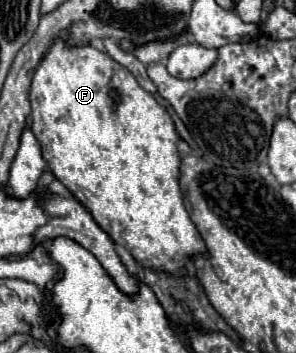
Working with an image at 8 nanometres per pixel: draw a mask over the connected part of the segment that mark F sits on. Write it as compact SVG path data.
M55 39L55 47L51 47L51 51L47 51L47 55L39 61L39 67L33 71L29 101L31 101L31 131L37 137L37 141L41 143L41 151L43 151L43 159L47 161L47 167L73 193L73 197L79 199L79 203L93 215L97 225L117 245L123 245L135 257L135 261L139 261L141 265L145 265L149 269L155 269L155 271L179 273L179 271L183 271L183 263L187 259L191 259L195 253L207 255L205 243L203 243L199 231L193 229L193 221L189 219L189 213L185 211L181 189L179 189L179 163L181 163L181 159L179 159L179 151L177 151L179 137L175 133L175 125L173 125L169 113L155 101L155 97L151 93L147 93L143 87L139 87L139 83L135 81L135 77L131 75L131 71L127 67L123 67L121 63L111 59L105 51L95 49L91 45L63 47L63 43L59 43L59 39Z

